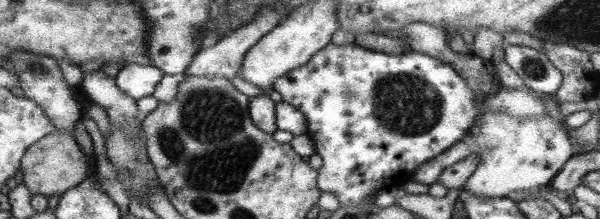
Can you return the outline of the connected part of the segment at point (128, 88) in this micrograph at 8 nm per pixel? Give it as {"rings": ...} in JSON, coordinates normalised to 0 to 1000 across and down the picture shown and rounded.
{"rings":[[[217,292],[205,301],[195,329],[190,393],[200,411],[200,425],[228,461],[233,447],[252,438],[270,347],[272,329],[257,301]]]}

